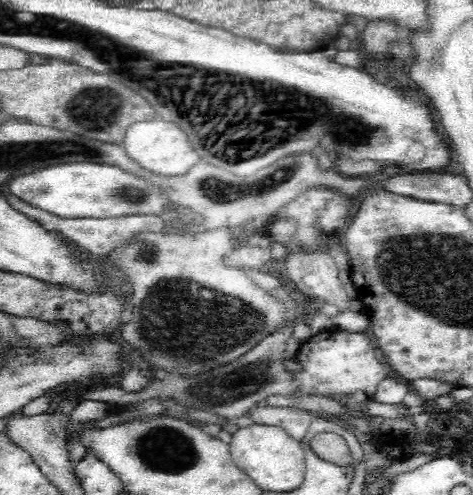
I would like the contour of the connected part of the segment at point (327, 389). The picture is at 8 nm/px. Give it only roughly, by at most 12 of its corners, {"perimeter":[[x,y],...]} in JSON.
{"perimeter":[[333,325],[300,347],[311,394],[358,411],[388,369],[366,332]]}

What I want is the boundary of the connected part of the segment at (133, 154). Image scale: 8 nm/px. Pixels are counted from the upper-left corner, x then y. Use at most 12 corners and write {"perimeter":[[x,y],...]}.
{"perimeter":[[135,122],[121,145],[156,177],[182,176],[200,161],[172,122]]}

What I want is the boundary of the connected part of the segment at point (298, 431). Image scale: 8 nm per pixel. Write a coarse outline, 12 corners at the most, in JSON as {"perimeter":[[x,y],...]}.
{"perimeter":[[302,409],[250,410],[254,424],[278,426],[297,441],[313,418]]}

